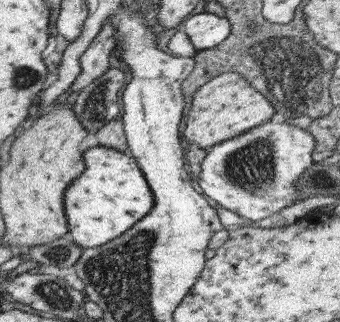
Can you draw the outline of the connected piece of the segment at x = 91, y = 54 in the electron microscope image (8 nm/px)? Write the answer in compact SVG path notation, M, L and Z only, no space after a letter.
M104 25L80 56L80 74L67 90L74 92L90 86L93 80L107 69L108 56L113 46L115 46L115 30L112 25Z

